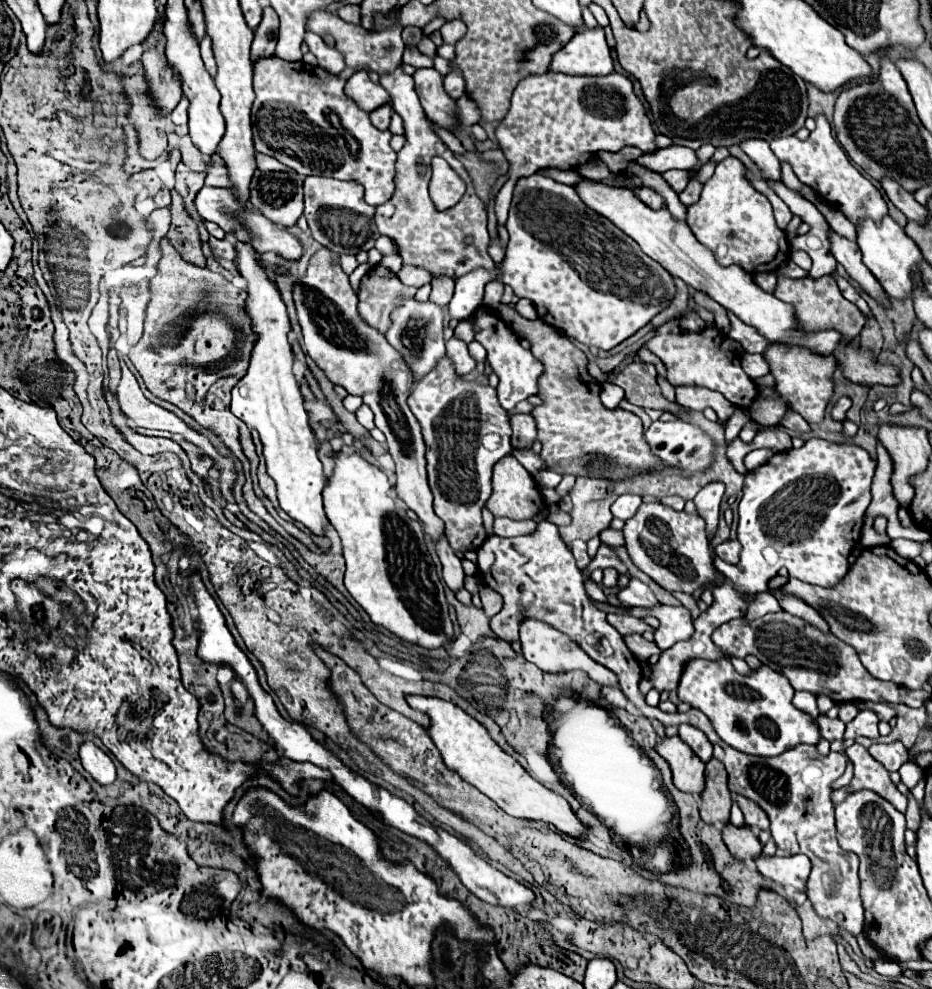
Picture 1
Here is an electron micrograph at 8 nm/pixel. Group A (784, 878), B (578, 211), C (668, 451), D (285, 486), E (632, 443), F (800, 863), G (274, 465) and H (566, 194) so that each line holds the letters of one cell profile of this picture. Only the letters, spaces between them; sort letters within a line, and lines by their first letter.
A F
B H
C
D G
E

